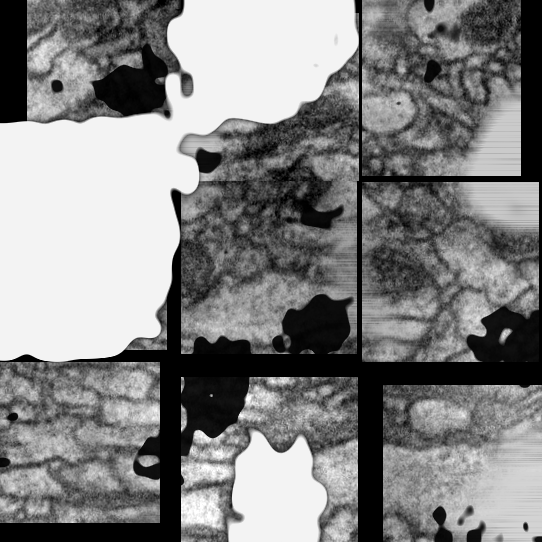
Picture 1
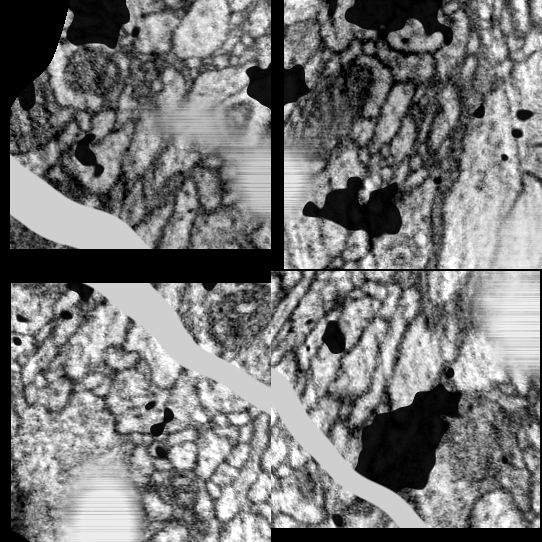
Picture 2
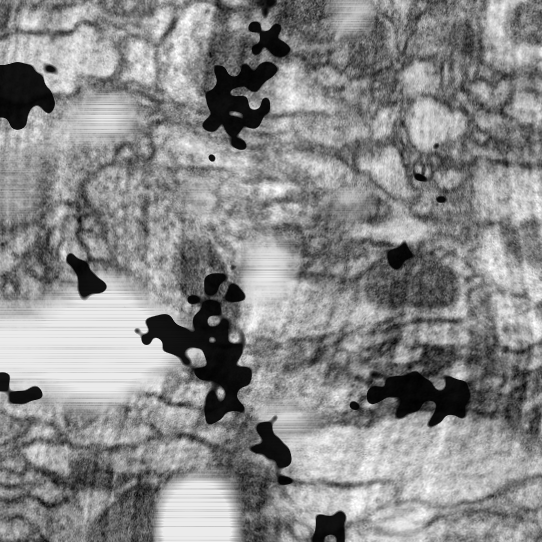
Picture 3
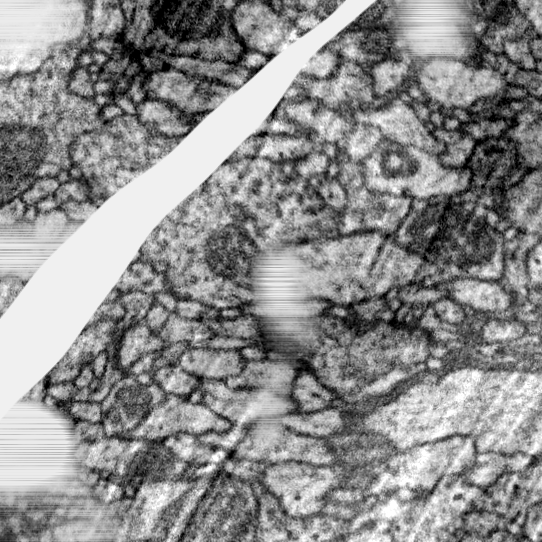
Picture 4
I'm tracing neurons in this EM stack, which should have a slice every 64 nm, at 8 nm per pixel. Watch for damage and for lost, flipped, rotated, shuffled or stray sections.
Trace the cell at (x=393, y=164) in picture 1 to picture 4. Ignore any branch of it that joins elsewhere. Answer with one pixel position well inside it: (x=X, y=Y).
(x=482, y=129)

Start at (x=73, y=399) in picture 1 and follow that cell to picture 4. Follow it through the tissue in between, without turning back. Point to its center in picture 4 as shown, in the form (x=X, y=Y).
(x=176, y=382)

